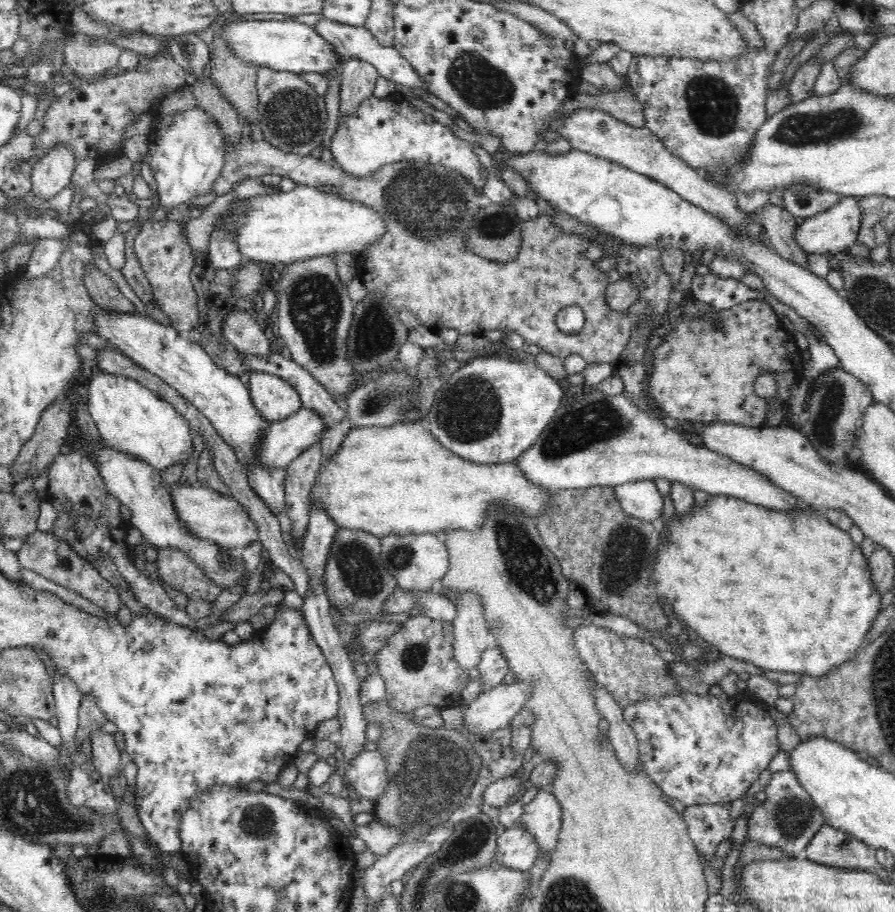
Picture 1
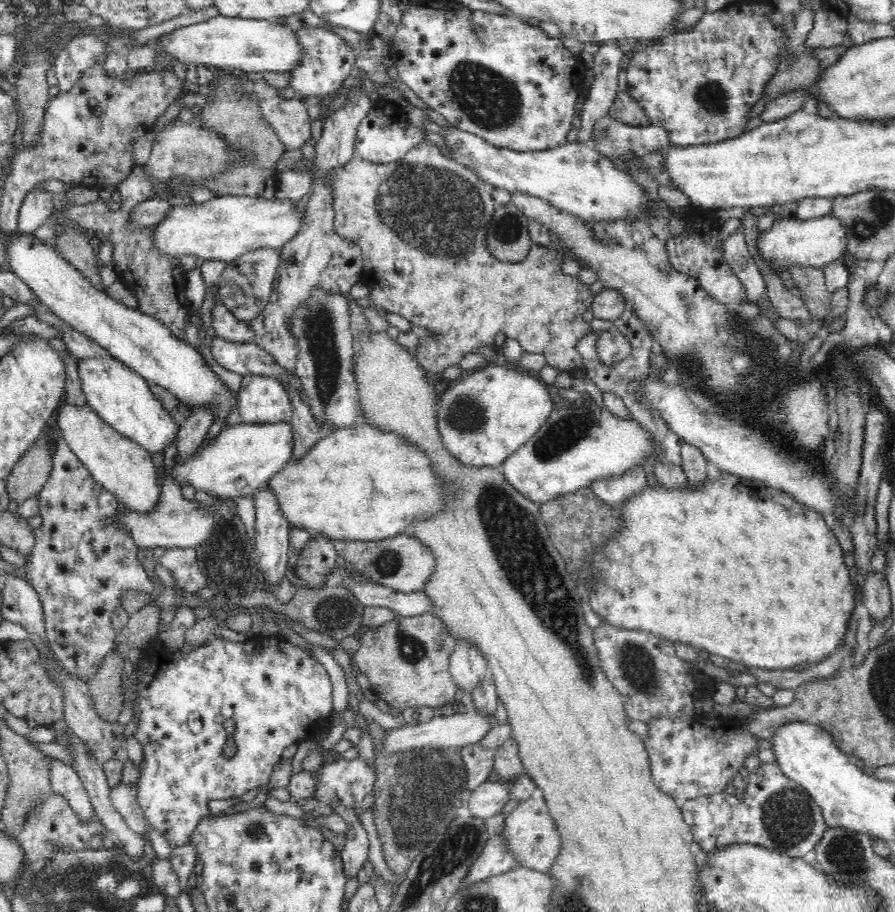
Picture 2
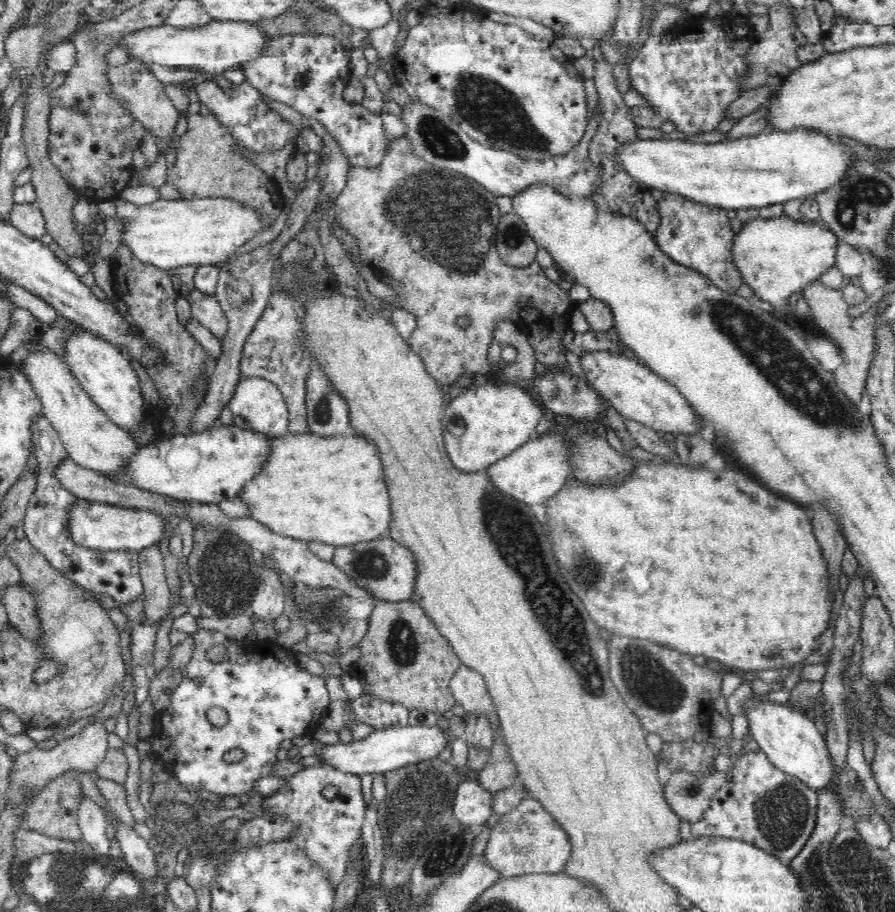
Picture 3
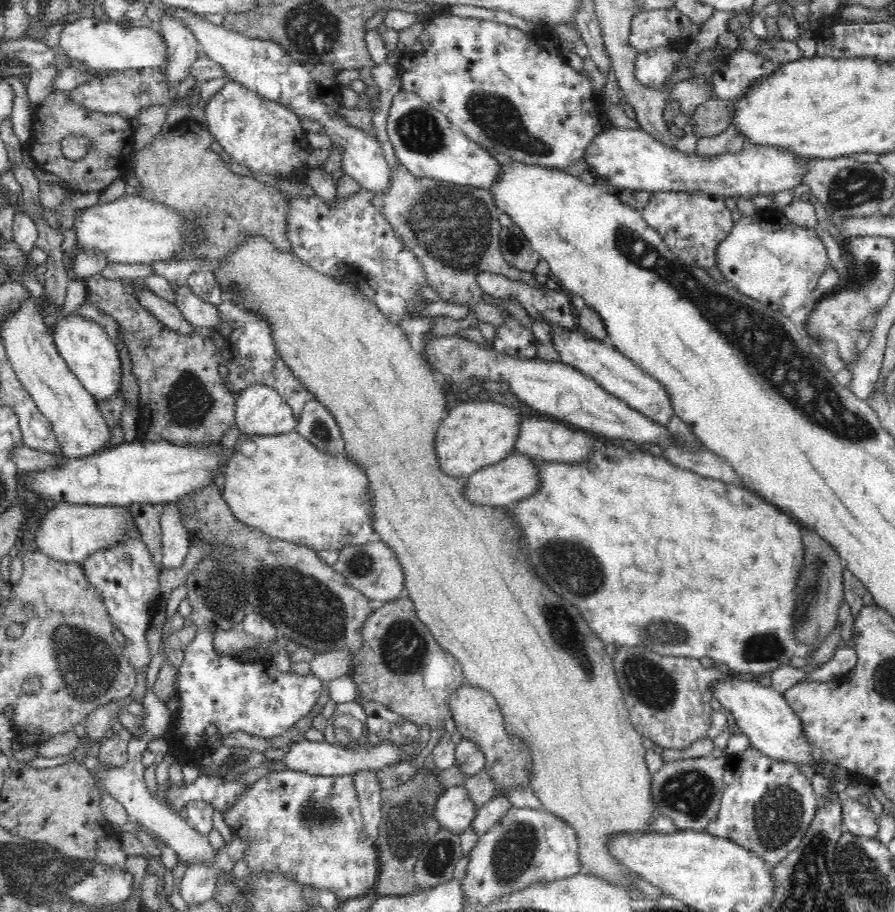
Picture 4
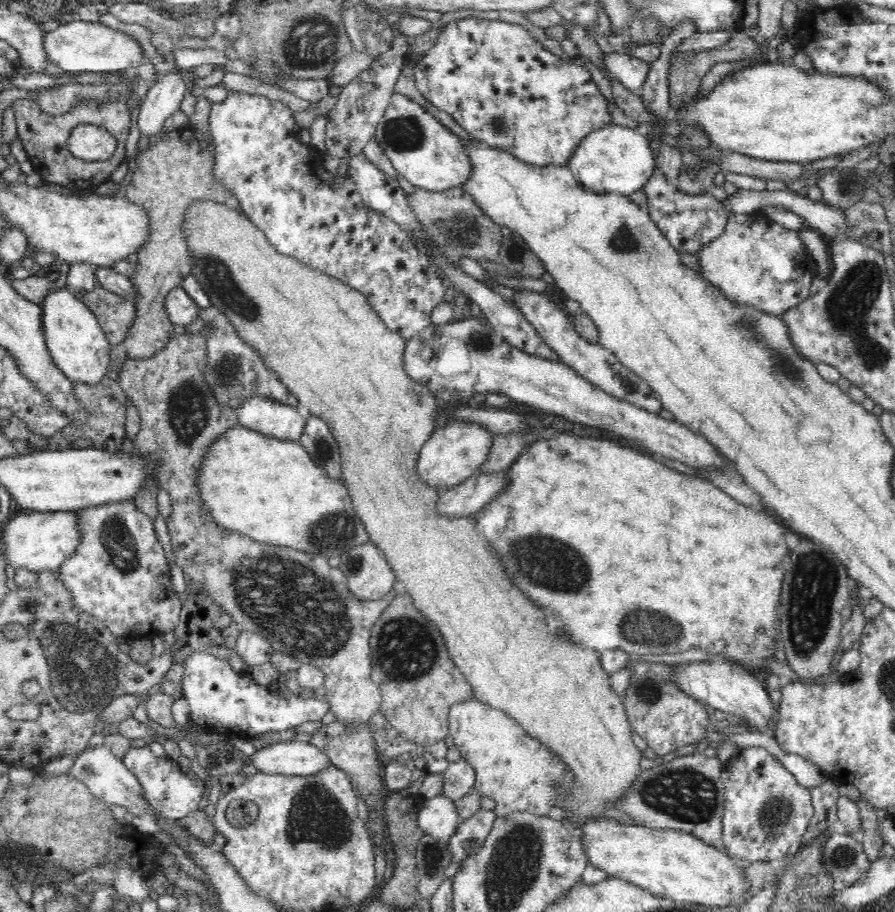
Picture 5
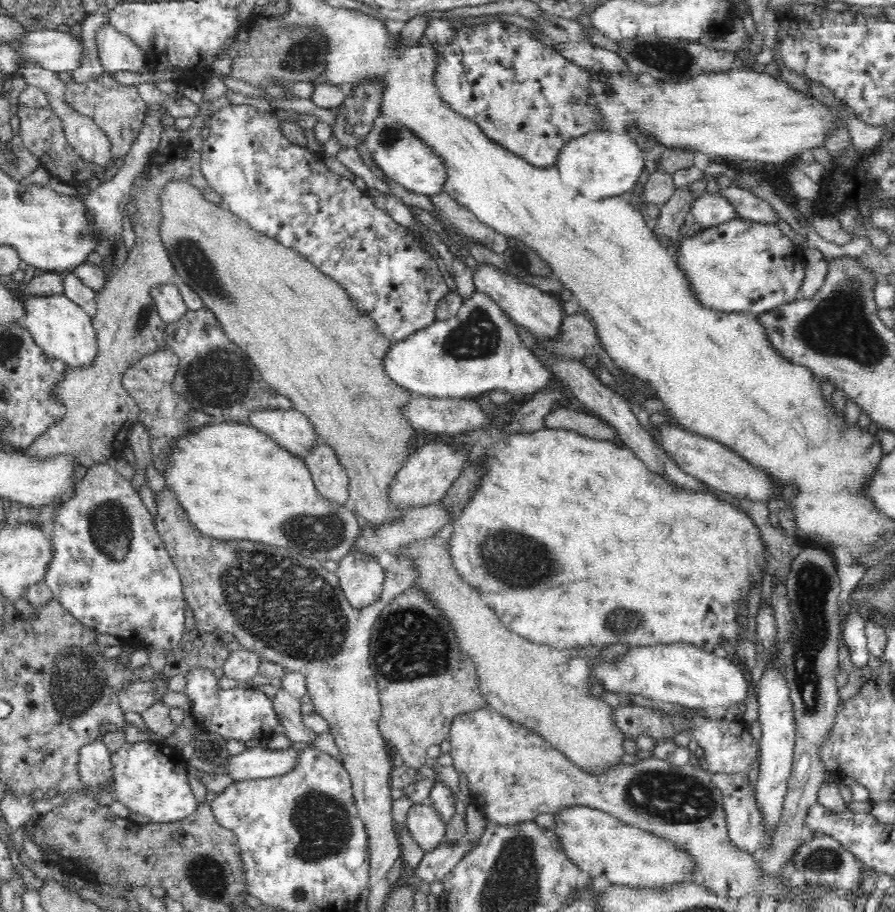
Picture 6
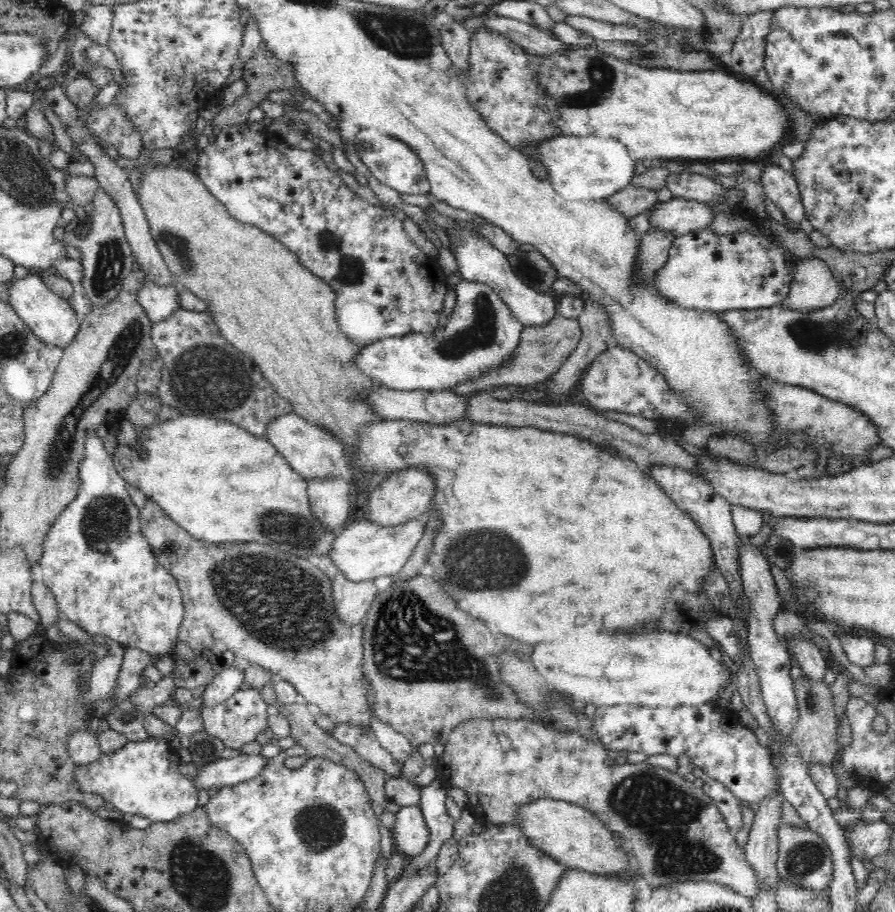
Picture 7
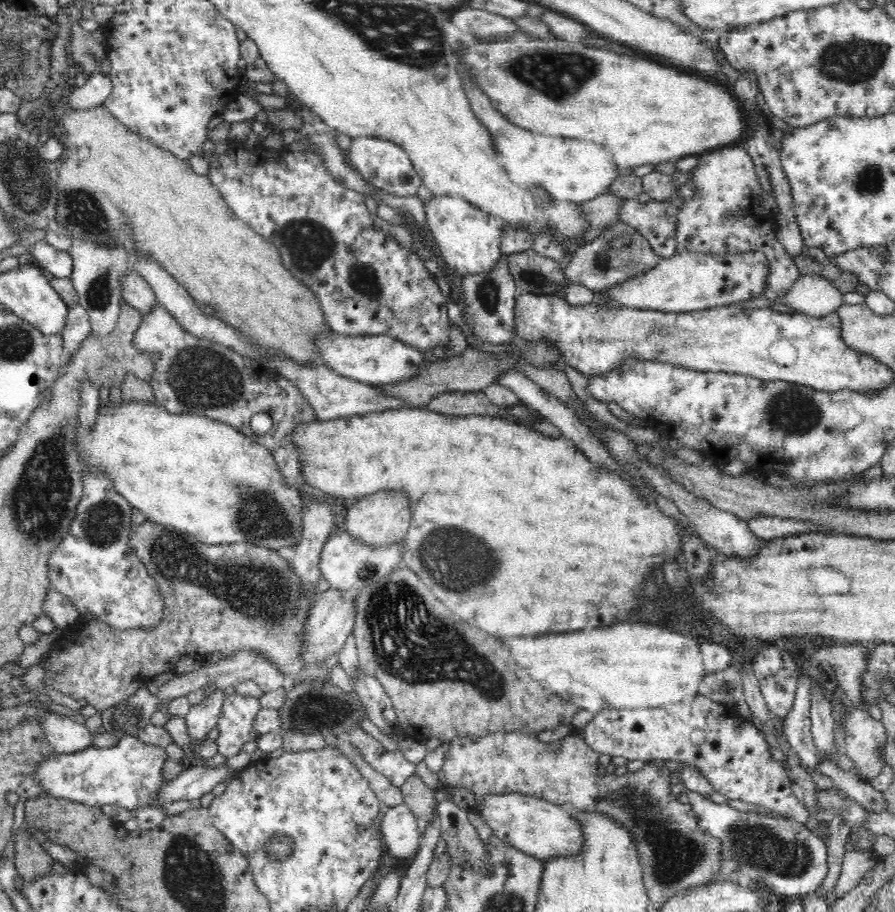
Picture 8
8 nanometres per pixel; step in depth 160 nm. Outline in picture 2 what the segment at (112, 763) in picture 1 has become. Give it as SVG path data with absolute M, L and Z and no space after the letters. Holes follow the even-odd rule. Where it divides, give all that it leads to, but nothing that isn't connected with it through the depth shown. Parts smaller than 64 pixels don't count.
M44 640L40 647L37 648L38 659L42 661L42 669L46 671L46 675L50 680L54 681L63 694L63 720L67 725L67 729L74 733L79 739L81 739L90 751L94 753L95 761L98 764L102 764L115 758L117 750L123 748L125 745L125 725L120 723L105 721L95 709L95 702L92 698L89 684L82 682L81 678L73 676L64 667L61 662L53 654L51 646L49 646L48 640Z

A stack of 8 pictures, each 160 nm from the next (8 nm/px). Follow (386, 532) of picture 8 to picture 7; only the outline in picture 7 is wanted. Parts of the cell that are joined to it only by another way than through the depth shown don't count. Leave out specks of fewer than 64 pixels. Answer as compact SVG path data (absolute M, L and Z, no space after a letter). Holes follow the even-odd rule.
M422 469L398 471L374 483L371 487L371 491L367 494L368 502L363 510L364 519L381 528L396 528L402 523L423 516L430 506L434 492L436 492L434 479L426 471L422 471Z

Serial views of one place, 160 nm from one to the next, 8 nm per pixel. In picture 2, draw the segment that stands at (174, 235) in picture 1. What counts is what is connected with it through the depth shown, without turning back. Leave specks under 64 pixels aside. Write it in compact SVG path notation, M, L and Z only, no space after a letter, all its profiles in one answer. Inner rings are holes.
M135 165L128 178L118 186L122 194L120 208L116 211L106 208L102 200L88 202L88 204L72 205L65 210L65 218L74 220L87 232L94 232L104 236L104 240L111 244L113 260L119 268L117 281L132 292L138 301L137 309L141 314L153 316L167 328L178 340L188 343L185 334L185 319L192 316L190 302L186 300L186 272L181 262L175 258L167 258L154 246L152 227L132 229L128 218L130 210L138 206L142 200L151 198L150 189L154 186L153 178L145 170L144 165Z

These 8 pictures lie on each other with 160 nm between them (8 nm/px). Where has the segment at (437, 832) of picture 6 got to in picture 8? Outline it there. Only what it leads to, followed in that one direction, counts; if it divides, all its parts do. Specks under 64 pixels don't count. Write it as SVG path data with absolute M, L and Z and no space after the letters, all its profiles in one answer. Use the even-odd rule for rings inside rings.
M404 805L390 807L378 828L391 856L408 858L419 849L420 829L416 816Z

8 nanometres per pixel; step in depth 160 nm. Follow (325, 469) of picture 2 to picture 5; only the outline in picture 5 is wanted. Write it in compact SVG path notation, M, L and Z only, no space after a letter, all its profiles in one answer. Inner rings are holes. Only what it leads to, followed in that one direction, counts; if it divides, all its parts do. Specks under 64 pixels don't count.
M238 424L232 428L228 428L226 432L222 432L222 434L206 448L206 454L202 456L202 464L198 466L198 474L196 475L198 475L198 478L194 481L196 481L198 495L200 495L202 503L204 503L204 509L208 509L208 515L212 517L212 521L214 521L216 525L221 526L225 532L250 537L256 542L287 546L296 550L300 549L301 551L326 558L341 557L347 550L352 550L354 546L360 546L371 540L360 517L356 514L356 511L354 511L354 507L352 507L352 499L348 494L348 489L344 482L340 479L336 481L336 479L326 477L324 469L310 459L310 455L308 455L299 442L281 441L276 438L267 437L262 433L250 430Z

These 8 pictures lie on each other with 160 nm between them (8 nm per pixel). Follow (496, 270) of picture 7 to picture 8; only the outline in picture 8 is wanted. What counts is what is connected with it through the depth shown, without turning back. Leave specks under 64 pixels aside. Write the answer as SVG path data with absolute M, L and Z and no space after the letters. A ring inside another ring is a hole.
M436 196L422 202L425 222L450 269L463 276L490 271L501 258L501 236L508 228L507 220L492 216L475 204L457 196Z

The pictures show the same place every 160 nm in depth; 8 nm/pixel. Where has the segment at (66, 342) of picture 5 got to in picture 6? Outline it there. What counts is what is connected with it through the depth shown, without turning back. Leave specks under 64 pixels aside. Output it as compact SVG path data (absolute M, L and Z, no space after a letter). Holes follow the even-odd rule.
M22 295L26 326L36 344L52 358L70 366L90 364L98 352L97 337L92 320L82 307L71 302L65 295Z

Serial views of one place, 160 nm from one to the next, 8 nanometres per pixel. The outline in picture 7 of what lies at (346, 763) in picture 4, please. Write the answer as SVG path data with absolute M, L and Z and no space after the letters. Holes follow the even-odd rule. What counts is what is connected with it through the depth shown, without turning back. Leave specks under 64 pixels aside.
M243 754L238 758L216 760L198 769L197 776L192 779L194 787L200 790L210 788L222 789L247 782L258 777L265 768L267 760L264 756Z

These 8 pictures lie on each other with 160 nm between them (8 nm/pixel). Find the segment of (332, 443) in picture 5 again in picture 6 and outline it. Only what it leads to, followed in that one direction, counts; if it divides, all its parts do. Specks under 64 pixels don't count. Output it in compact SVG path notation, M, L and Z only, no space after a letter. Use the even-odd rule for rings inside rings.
M319 439L304 461L316 490L328 503L338 506L350 504L349 476L332 447Z

